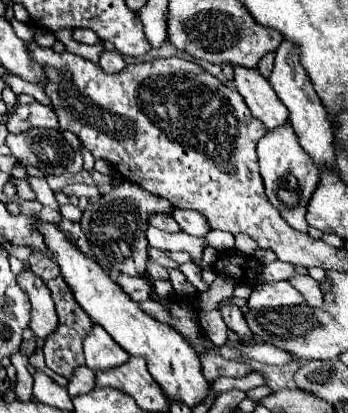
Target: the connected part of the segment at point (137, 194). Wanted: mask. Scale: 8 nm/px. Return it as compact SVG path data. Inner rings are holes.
M123 182L119 188L113 188L109 194L99 196L89 202L89 208L83 212L81 228L87 236L87 242L91 244L91 250L97 258L97 262L117 274L127 276L143 276L145 274L145 262L147 262L147 216L151 212L163 212L169 214L173 210L171 204L167 204L165 198L153 196L139 188L137 184Z

